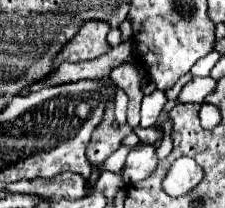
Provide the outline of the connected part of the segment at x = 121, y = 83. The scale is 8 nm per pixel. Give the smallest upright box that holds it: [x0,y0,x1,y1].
[109,62,143,128]

